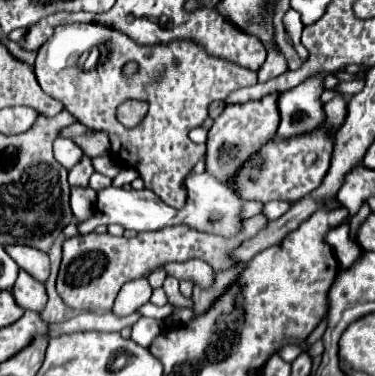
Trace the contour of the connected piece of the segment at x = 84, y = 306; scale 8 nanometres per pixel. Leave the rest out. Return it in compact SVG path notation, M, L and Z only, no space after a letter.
M262 213L244 219L242 233L234 239L220 239L216 235L194 231L186 225L164 227L162 231L152 231L152 233L138 233L132 239L114 237L110 233L104 233L104 235L88 233L88 235L72 237L72 239L66 239L62 247L64 257L62 257L56 289L62 301L72 309L110 311L120 287L126 281L148 277L152 271L162 269L166 263L202 259L216 273L232 269L236 265L236 261L232 259L232 251L240 247L246 239L254 237L267 223L268 219Z

